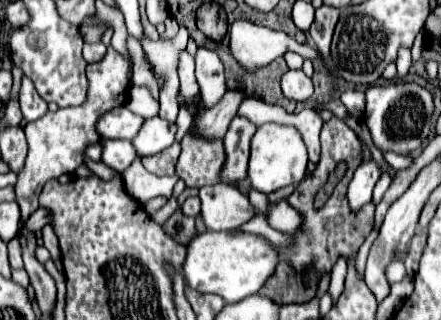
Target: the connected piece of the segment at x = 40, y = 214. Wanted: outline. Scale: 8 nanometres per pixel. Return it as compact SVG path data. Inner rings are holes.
M36 209L28 219L26 219L26 223L24 225L28 225L28 229L32 229L34 233L38 233L44 225L48 225L50 223L50 211L46 211L46 209Z

